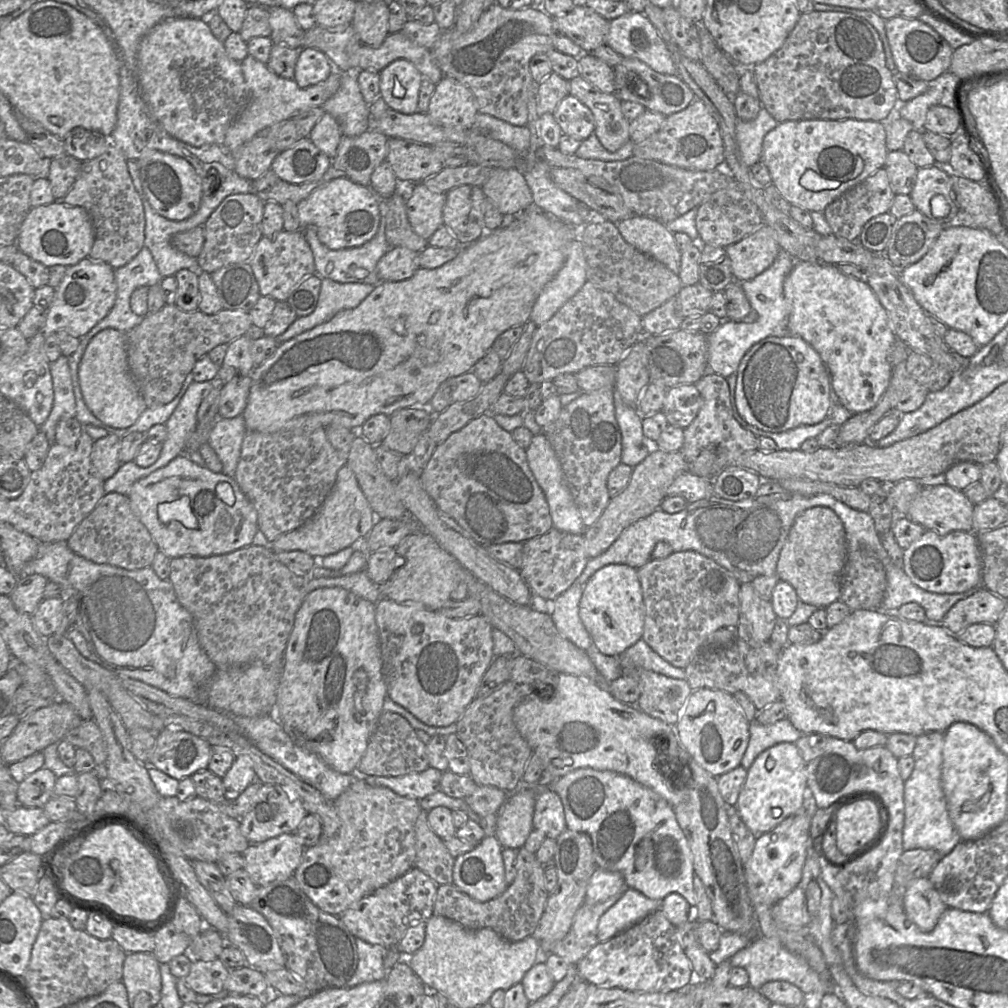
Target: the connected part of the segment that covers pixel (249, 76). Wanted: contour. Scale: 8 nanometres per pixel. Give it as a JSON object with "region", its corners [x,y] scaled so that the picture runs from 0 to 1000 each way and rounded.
{"region":[[[248,55],[240,60],[238,63],[243,81],[248,89],[248,101],[224,131],[219,146],[226,152],[234,150],[239,144],[265,126],[289,118],[292,114],[309,107],[319,106],[335,89],[339,73],[331,68],[321,80],[299,87],[292,78],[276,75],[264,63]]]}

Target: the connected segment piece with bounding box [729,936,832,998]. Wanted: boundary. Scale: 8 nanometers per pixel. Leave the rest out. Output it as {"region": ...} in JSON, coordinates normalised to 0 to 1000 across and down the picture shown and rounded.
{"region":[[[759,929],[750,930],[744,937],[735,942],[731,943],[723,950],[726,959],[736,959],[743,967],[743,977],[749,982],[763,973],[780,973],[792,979],[801,989],[810,990],[821,984],[824,984],[825,975],[822,972],[814,972],[813,967],[802,957],[802,955],[794,948],[784,944],[780,941],[770,931],[763,931]]]}

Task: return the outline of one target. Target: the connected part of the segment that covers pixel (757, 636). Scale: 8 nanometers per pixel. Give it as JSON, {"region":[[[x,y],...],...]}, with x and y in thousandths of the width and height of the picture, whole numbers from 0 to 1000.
{"region":[[[745,578],[734,580],[733,596],[731,633],[738,635],[745,642],[762,638],[771,616],[765,598],[756,594]]]}

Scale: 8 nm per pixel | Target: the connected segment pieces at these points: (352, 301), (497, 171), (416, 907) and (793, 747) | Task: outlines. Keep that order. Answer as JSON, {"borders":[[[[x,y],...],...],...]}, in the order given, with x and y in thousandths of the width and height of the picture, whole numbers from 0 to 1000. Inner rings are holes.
{"borders":[[[[318,276],[318,286],[313,308],[303,314],[294,315],[294,317],[286,324],[284,328],[273,336],[278,341],[312,325],[314,322],[326,318],[339,308],[354,305],[371,288],[371,285],[372,284],[369,282],[336,281],[325,276]]],[[[490,167],[477,187],[481,196],[501,215],[510,215],[530,204],[527,188],[513,167]]],[[[410,860],[379,881],[351,895],[334,909],[353,931],[383,940],[390,940],[395,938],[408,918],[424,914],[431,907],[435,878],[420,864]]],[[[775,736],[754,747],[741,764],[729,801],[741,821],[747,827],[755,828],[799,802],[803,793],[801,756],[790,737]]]]}

